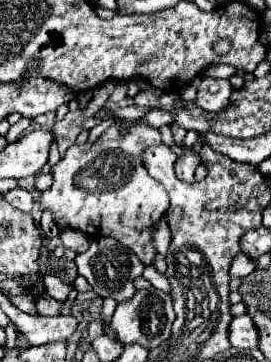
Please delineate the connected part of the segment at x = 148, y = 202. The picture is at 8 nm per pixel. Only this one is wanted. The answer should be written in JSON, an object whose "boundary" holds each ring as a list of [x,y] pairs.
{"boundary":[[[113,121],[113,125],[97,139],[97,143],[71,145],[65,157],[51,167],[53,185],[39,197],[41,211],[51,213],[59,233],[65,229],[75,229],[89,237],[113,237],[131,251],[135,251],[143,265],[153,265],[153,259],[157,255],[157,249],[153,247],[155,225],[169,209],[169,195],[165,187],[157,183],[141,163],[141,147],[149,147],[153,143],[161,143],[161,133],[145,121],[135,121],[125,135],[121,133],[119,123]]]}

